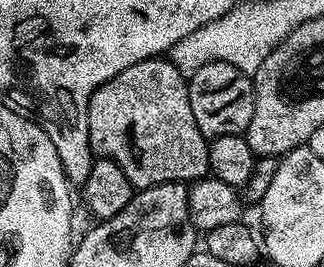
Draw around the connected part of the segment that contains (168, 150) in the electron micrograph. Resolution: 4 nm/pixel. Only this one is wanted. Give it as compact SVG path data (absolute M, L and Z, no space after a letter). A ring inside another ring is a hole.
M168 57L138 61L92 94L88 143L93 156L116 163L136 189L163 183L191 185L209 174L209 140L194 121L188 79Z

